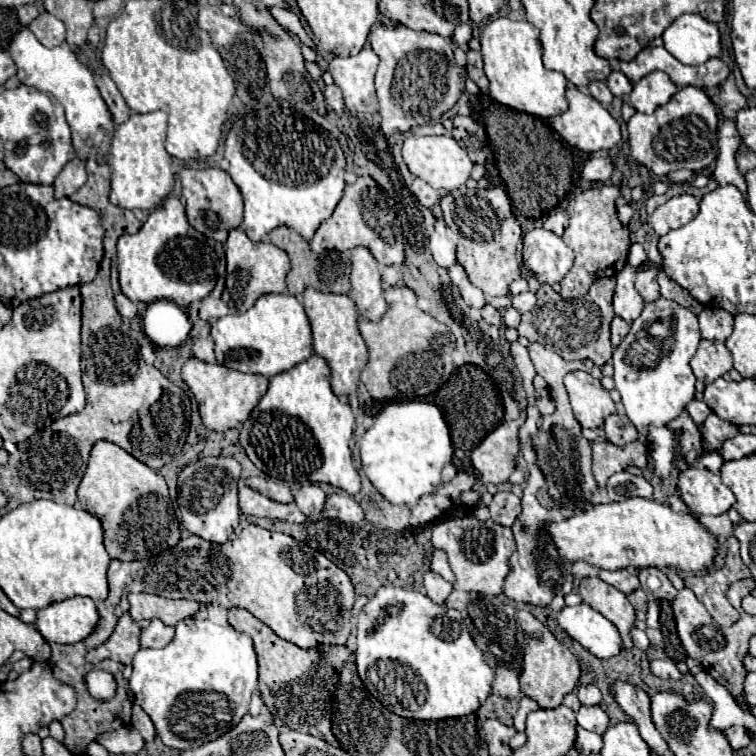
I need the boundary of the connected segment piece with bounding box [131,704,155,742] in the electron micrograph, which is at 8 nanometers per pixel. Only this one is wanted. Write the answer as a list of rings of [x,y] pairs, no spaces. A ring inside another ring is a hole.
[[[137,704],[133,706],[133,720],[131,720],[131,726],[143,736],[145,742],[153,742],[153,738],[155,738],[155,726],[153,726],[151,718],[143,712],[143,708],[139,708]]]

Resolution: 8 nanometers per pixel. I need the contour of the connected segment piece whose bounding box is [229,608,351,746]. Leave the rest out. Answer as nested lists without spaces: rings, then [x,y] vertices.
[[[243,608],[229,610],[229,624],[253,638],[257,660],[259,660],[259,688],[265,706],[277,718],[279,724],[289,726],[297,732],[307,732],[339,746],[331,732],[331,700],[339,682],[339,670],[349,660],[351,652],[347,646],[325,646],[303,650],[283,638],[279,638],[269,626],[257,620]]]

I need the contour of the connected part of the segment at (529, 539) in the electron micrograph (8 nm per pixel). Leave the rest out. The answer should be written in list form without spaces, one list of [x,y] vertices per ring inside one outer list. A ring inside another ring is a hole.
[[[513,342],[511,344],[511,354],[515,358],[515,364],[521,372],[521,378],[523,378],[523,388],[525,388],[525,394],[527,394],[527,420],[525,424],[519,428],[519,436],[521,436],[521,452],[527,460],[527,466],[529,466],[529,480],[527,480],[527,486],[523,490],[523,498],[521,498],[521,506],[523,506],[523,512],[519,514],[519,518],[515,520],[513,524],[513,536],[515,536],[515,544],[517,544],[517,550],[513,552],[511,560],[509,560],[509,574],[505,578],[505,596],[509,600],[517,600],[517,602],[527,602],[527,604],[535,604],[535,606],[549,606],[553,596],[563,592],[567,594],[573,586],[573,574],[571,574],[571,562],[561,558],[559,552],[557,552],[557,546],[553,544],[549,532],[545,530],[545,526],[551,522],[549,518],[549,512],[537,502],[535,498],[535,492],[543,486],[543,474],[535,462],[535,452],[533,452],[533,446],[529,442],[529,436],[537,430],[537,418],[541,416],[537,406],[535,406],[535,388],[533,388],[533,378],[535,378],[535,368],[529,360],[529,354],[527,354],[527,348],[521,346],[519,342]]]

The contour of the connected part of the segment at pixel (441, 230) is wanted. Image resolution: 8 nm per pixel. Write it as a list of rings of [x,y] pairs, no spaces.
[[[441,218],[437,220],[435,232],[429,240],[431,240],[431,254],[441,268],[451,268],[453,264],[457,264],[457,236]]]

